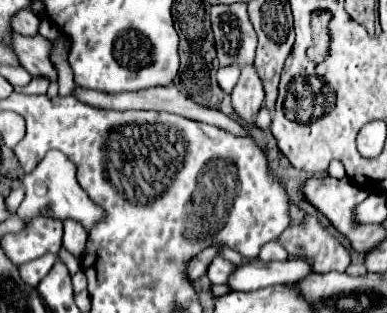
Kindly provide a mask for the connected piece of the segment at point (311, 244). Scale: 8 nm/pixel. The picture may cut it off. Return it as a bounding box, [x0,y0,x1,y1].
[278,215,350,273]

